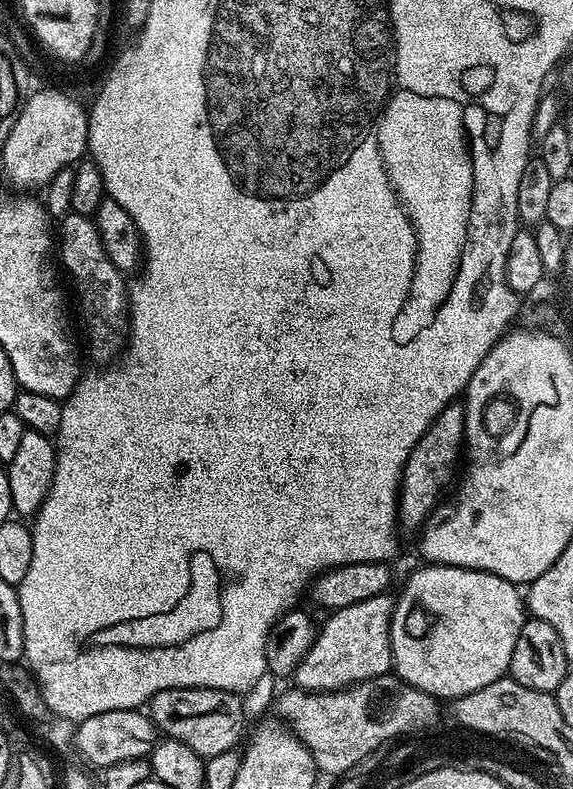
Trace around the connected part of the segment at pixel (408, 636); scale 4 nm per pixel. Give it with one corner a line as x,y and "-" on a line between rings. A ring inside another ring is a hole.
425,563
404,584
400,597
395,597
390,622
390,646
392,647
392,666
395,675
406,681
410,686
422,690
426,694
437,697
444,702
451,702
458,696
465,696
474,690
482,690
482,686
490,686
490,682
505,679
510,666
510,654
514,654
514,642
518,642
518,634
522,634
522,626
526,619
526,600
521,589
511,584
506,578
498,578
498,574
490,574
482,570
470,570
458,566

